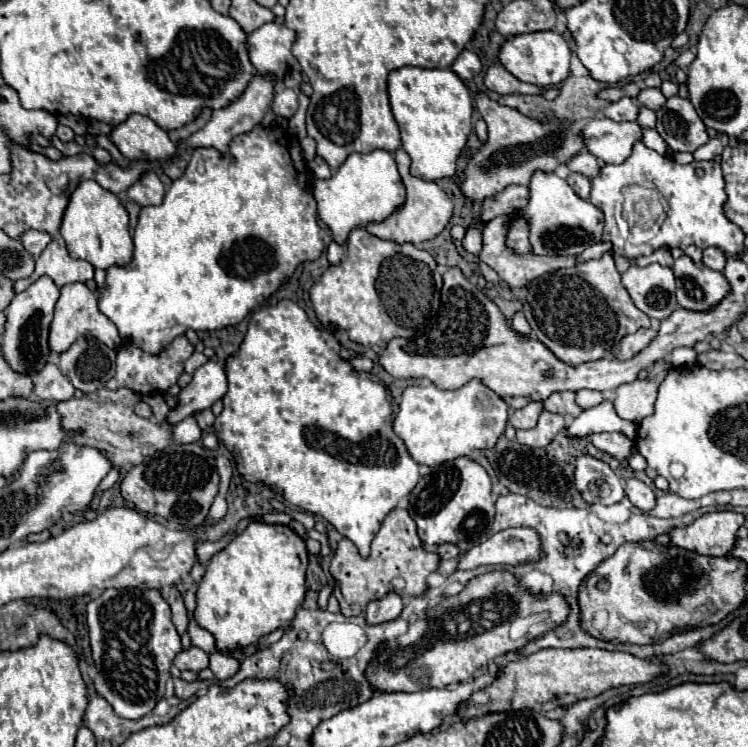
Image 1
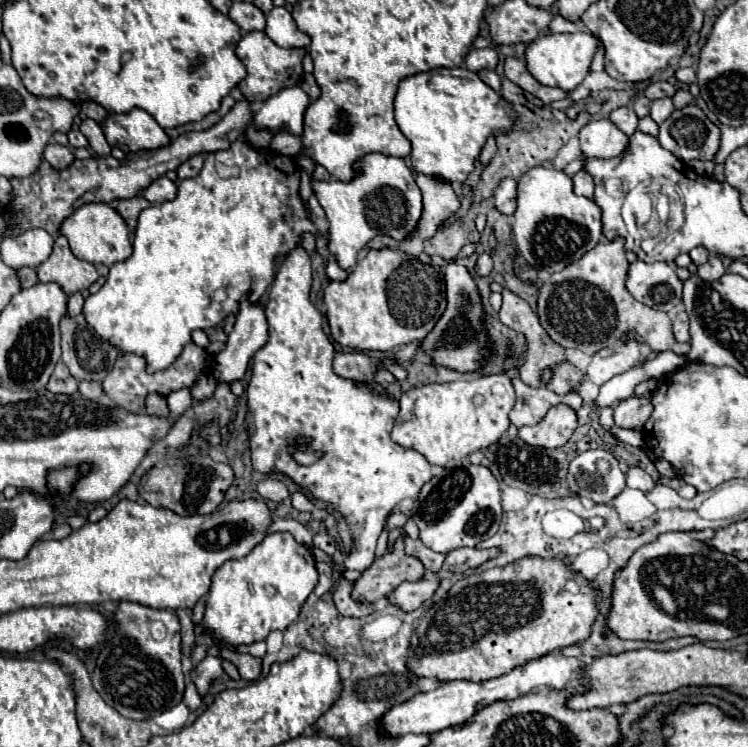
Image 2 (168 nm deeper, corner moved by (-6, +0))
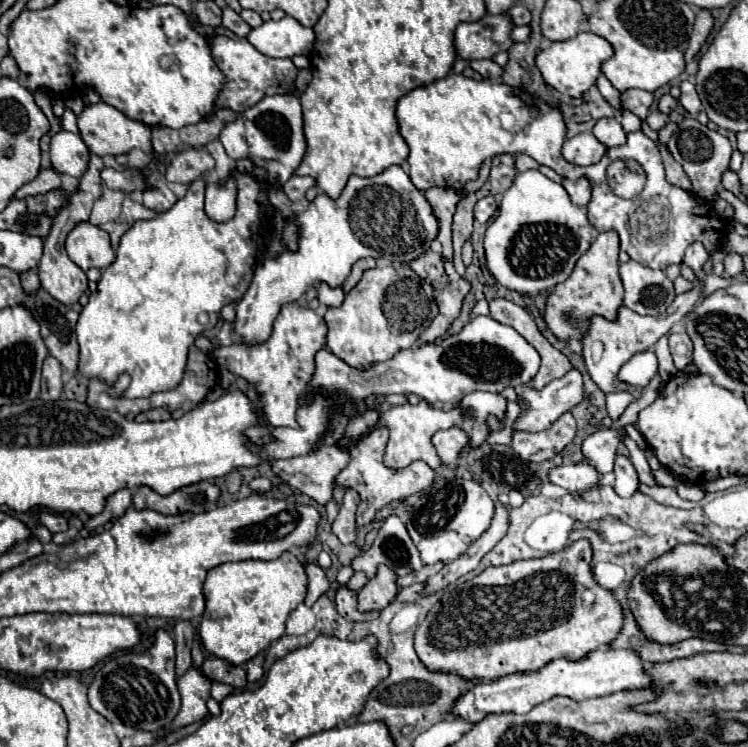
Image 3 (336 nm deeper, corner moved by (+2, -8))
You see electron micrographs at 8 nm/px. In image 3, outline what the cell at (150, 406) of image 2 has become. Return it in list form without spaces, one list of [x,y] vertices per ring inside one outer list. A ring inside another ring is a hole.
[[[152,408],[148,412],[142,412],[136,416],[138,422],[146,422],[146,420],[168,420],[170,418],[170,412],[164,410],[164,408]]]

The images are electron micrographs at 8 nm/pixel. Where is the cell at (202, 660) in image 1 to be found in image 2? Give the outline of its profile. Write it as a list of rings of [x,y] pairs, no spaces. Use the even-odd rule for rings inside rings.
[[[206,656],[200,664],[194,666],[194,670],[190,674],[190,680],[194,682],[198,694],[204,698],[210,692],[212,682],[218,680],[222,674],[224,674],[222,660],[220,658],[214,658],[214,656]]]

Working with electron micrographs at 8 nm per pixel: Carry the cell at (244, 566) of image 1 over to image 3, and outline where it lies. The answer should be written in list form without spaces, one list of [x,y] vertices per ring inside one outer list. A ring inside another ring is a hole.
[[[282,552],[276,560],[244,560],[212,568],[202,588],[206,598],[206,610],[200,622],[202,646],[234,666],[244,664],[284,634],[286,618],[304,602],[306,590],[308,578],[304,564],[292,552]]]

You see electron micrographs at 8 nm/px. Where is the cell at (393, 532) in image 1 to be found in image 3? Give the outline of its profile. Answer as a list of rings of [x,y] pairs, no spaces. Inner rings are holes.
[[[380,566],[378,574],[366,582],[366,586],[358,592],[358,610],[370,612],[370,610],[382,610],[386,608],[398,594],[398,576],[388,566]]]

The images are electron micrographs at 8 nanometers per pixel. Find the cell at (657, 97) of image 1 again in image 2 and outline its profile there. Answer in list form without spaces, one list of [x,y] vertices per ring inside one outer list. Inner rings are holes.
[[[664,98],[664,100],[654,100],[652,102],[652,110],[650,110],[650,116],[654,118],[656,124],[664,122],[670,114],[674,112],[674,104],[670,98]]]

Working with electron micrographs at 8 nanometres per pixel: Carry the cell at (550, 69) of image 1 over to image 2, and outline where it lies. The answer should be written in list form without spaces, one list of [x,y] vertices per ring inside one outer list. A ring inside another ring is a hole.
[[[576,32],[576,34],[546,34],[536,38],[528,50],[526,50],[526,62],[532,76],[546,84],[546,86],[558,86],[566,92],[574,90],[590,72],[592,58],[596,54],[600,40],[592,32]]]

